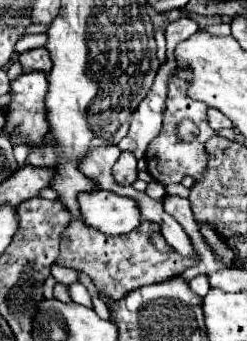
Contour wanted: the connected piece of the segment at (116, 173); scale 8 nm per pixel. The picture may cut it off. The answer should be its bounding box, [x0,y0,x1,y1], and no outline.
[113,151,137,185]

